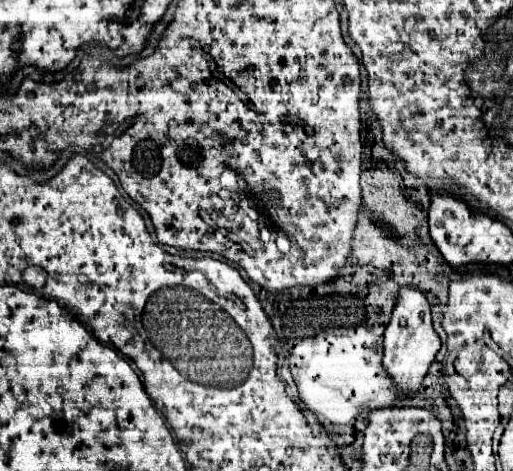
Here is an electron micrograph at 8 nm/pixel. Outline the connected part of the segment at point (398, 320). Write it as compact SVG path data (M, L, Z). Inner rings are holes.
M402 287L392 319L384 331L384 357L382 357L382 365L390 375L392 383L398 387L400 395L414 397L420 391L428 367L438 351L440 351L440 337L432 329L430 305L426 297L420 293L420 289Z

